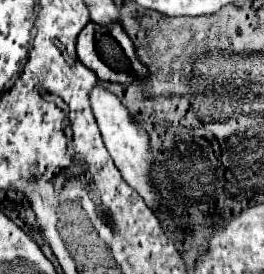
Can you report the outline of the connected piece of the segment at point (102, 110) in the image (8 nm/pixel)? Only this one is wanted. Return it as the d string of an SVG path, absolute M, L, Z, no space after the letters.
M95 86L91 92L91 108L93 108L95 120L99 124L99 130L103 134L103 142L105 142L111 158L115 160L115 166L123 174L125 182L129 186L133 186L151 208L155 208L157 206L157 190L153 190L151 182L149 182L149 162L151 162L149 136L145 134L145 130L141 130L137 124L133 124L133 118L129 116L127 108L119 102L119 98L115 98L111 92L103 90L101 86Z

